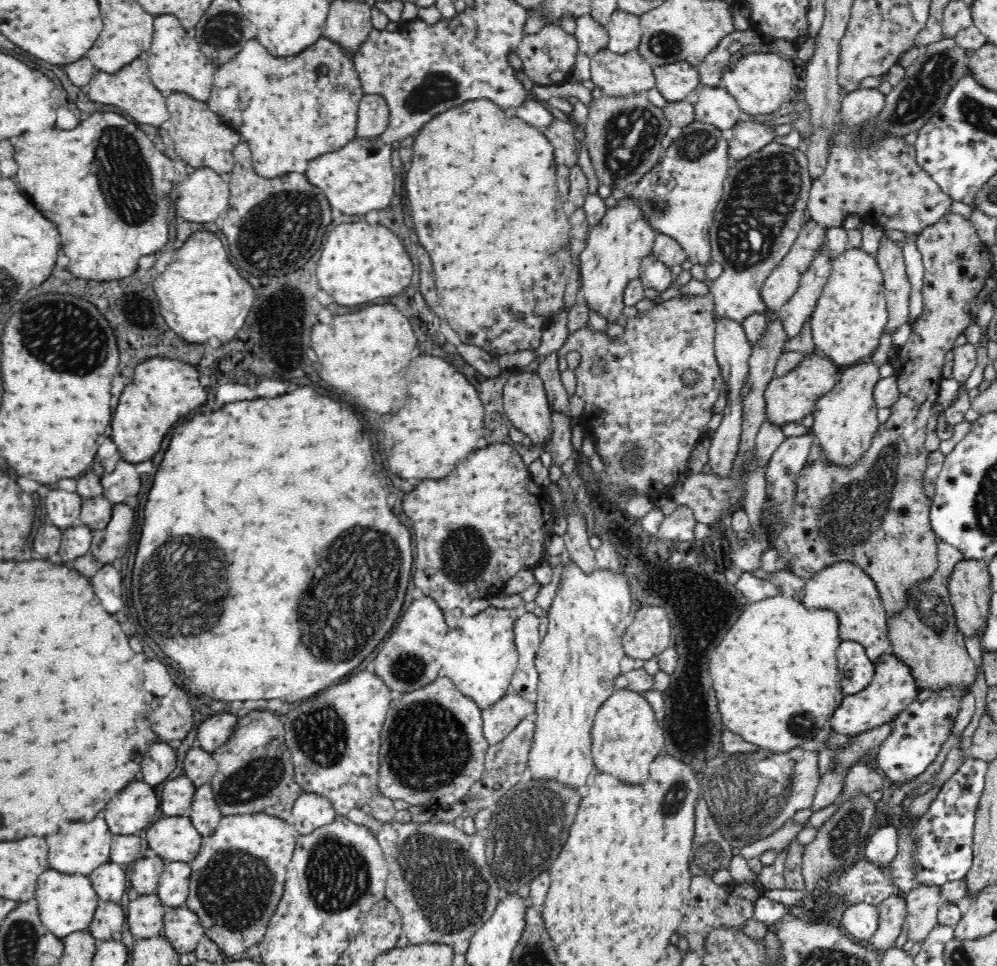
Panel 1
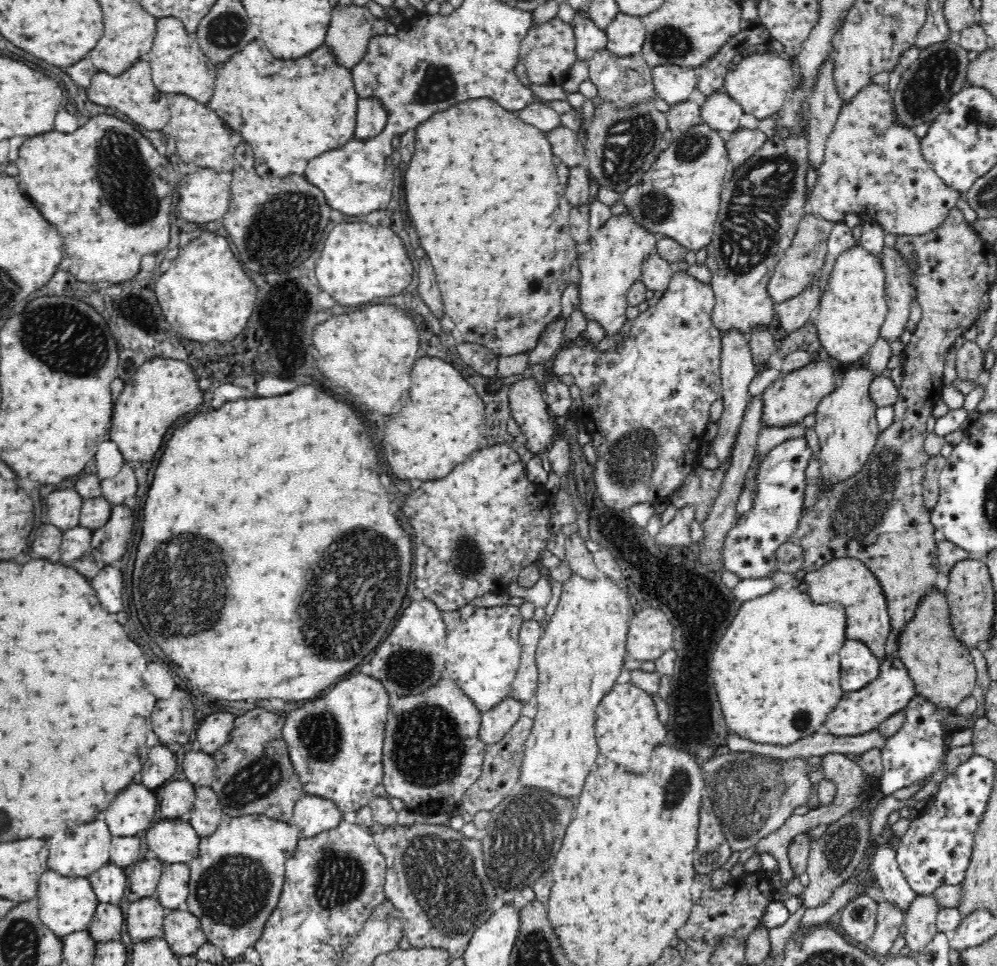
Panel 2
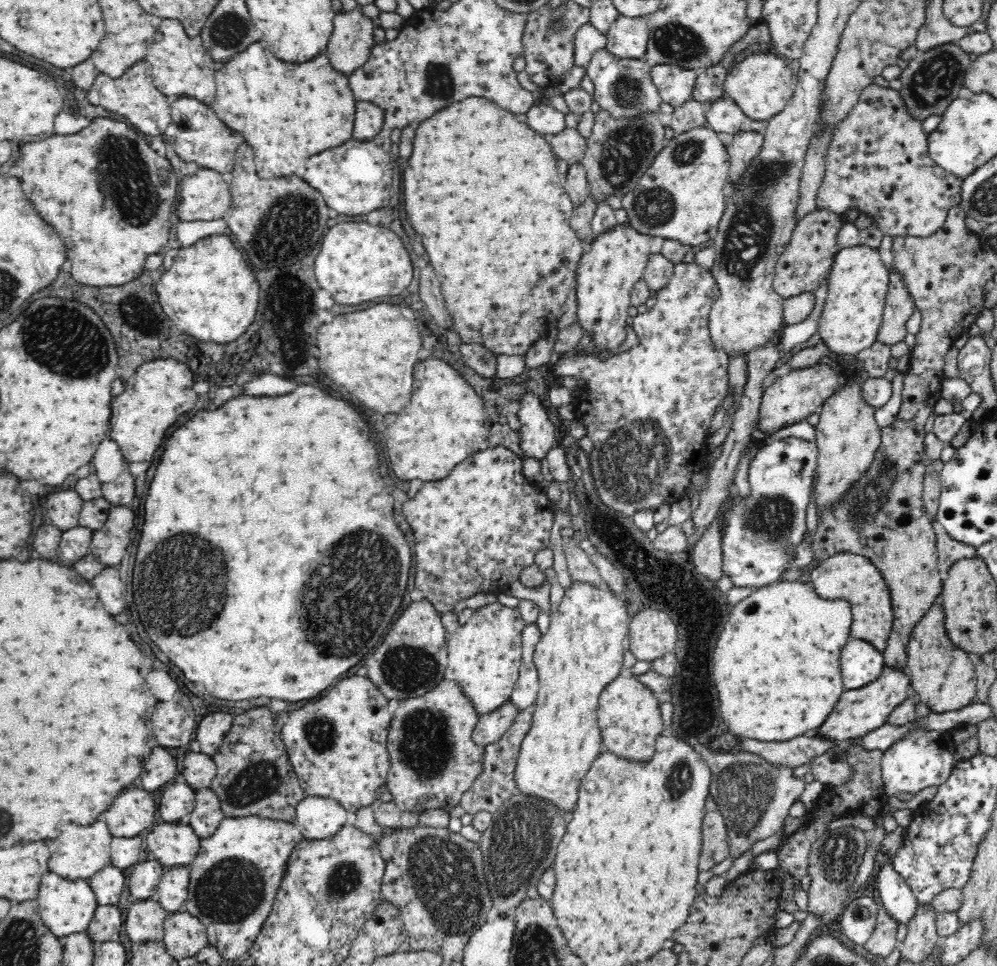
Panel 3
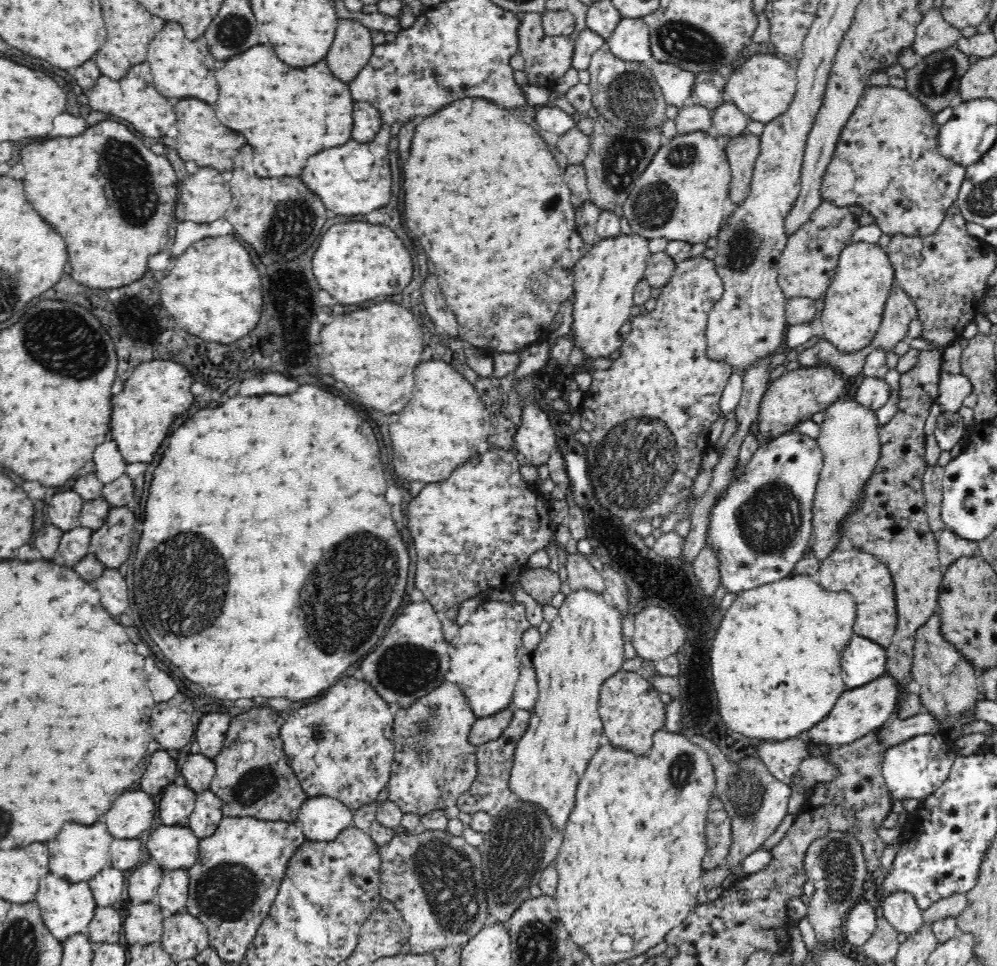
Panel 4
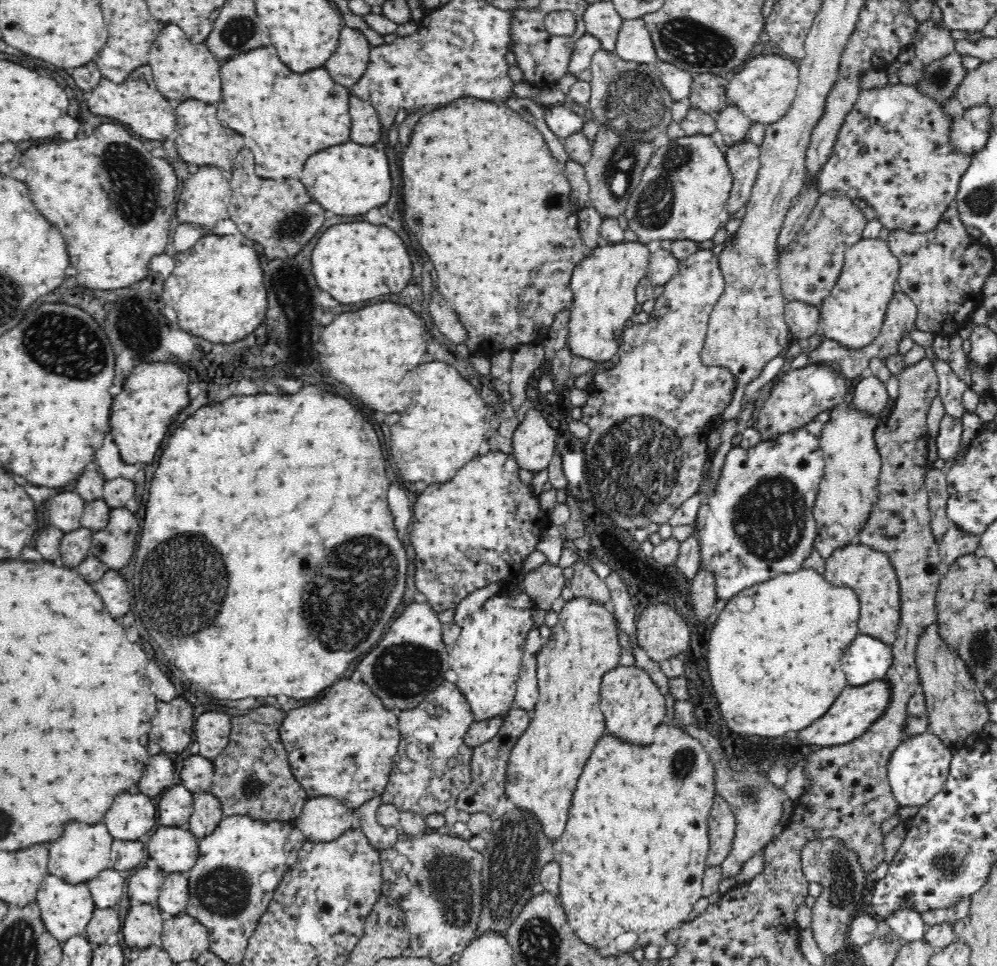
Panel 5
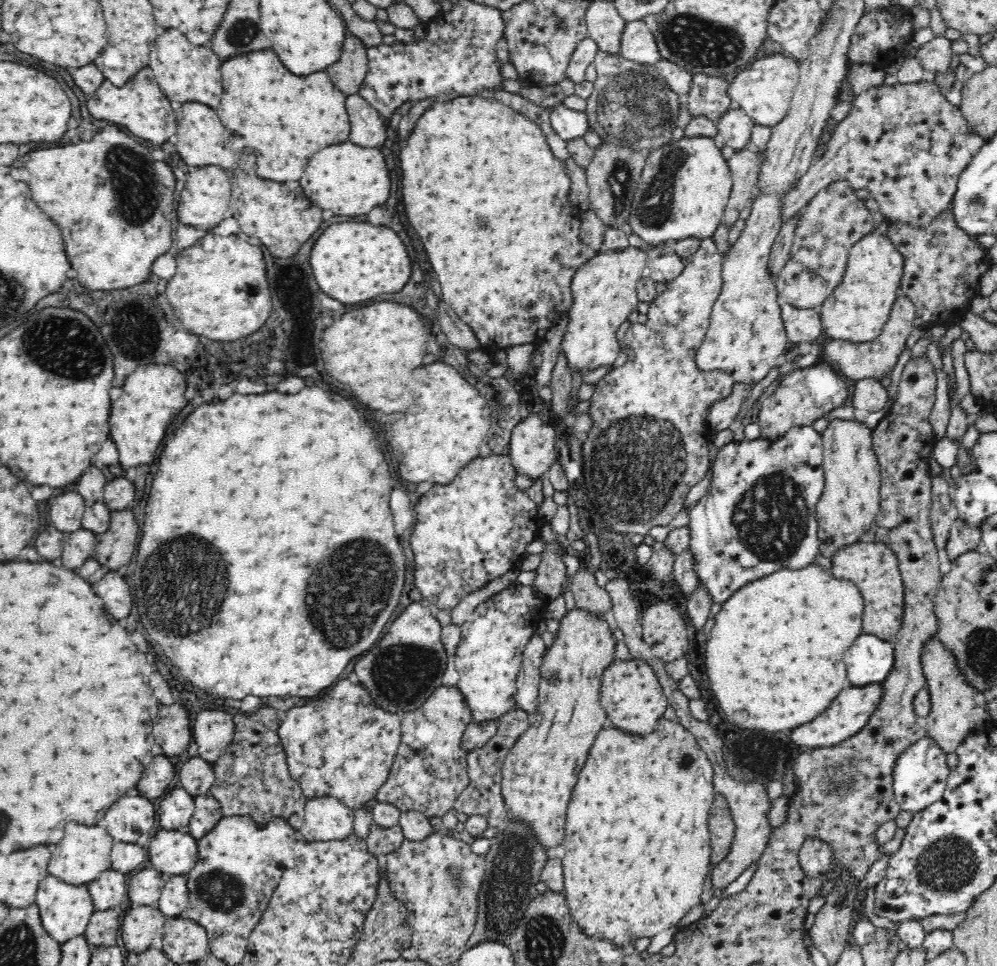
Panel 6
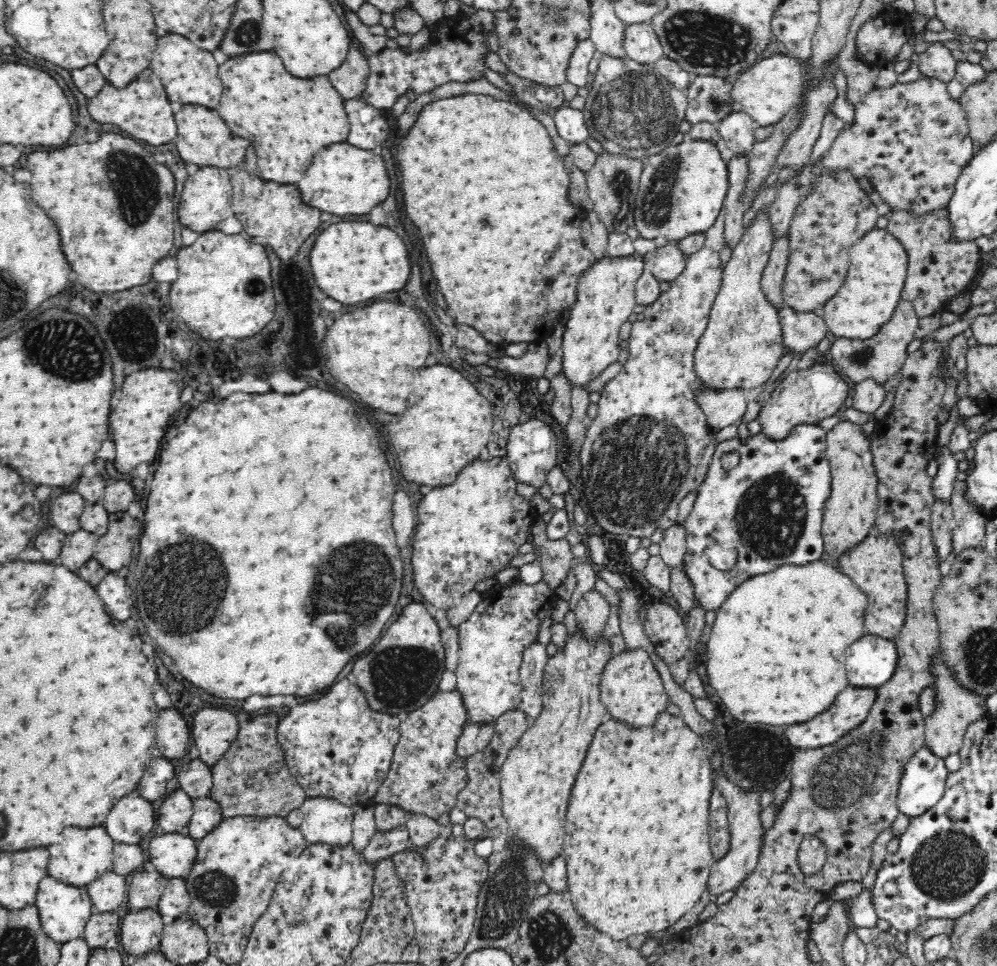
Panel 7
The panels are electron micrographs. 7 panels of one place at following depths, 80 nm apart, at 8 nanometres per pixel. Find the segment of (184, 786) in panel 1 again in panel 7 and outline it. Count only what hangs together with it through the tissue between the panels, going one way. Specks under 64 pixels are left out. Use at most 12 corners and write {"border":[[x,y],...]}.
{"border":[[182,789],[158,804],[158,826],[187,834],[193,799]]}

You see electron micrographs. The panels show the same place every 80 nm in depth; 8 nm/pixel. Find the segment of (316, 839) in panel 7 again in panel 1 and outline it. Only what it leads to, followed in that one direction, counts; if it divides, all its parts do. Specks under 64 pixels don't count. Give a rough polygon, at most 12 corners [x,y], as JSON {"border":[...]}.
{"border":[[303,792],[291,822],[301,835],[336,820],[327,798]]}

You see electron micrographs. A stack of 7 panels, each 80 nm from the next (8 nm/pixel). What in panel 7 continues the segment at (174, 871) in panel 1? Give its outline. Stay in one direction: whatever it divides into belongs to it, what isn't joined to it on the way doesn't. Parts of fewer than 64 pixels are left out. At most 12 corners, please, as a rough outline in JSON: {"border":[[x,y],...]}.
{"border":[[170,878],[157,911],[164,924],[185,918],[191,899],[185,879]]}

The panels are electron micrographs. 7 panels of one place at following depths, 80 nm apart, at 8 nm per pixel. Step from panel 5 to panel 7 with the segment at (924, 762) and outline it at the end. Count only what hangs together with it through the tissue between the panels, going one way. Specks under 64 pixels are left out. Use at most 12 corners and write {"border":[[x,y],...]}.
{"border":[[922,746],[898,790],[912,819],[940,802],[949,771]]}

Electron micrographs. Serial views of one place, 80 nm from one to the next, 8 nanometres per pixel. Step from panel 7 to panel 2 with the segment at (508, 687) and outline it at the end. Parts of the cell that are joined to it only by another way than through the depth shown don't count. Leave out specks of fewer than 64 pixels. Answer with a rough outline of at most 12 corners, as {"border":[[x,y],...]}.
{"border":[[514,605],[448,632],[443,676],[481,713],[511,697],[522,649]]}

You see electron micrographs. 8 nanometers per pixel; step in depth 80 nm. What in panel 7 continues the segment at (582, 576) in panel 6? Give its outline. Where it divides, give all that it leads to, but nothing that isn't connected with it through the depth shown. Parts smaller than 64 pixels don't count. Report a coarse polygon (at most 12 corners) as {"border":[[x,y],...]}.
{"border":[[599,592],[575,606],[577,630],[588,643],[604,634],[610,607]]}

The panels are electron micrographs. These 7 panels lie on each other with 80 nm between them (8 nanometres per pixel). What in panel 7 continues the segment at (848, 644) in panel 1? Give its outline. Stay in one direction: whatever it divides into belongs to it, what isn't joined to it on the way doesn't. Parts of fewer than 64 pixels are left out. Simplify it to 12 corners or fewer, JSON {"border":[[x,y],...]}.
{"border":[[862,636],[848,646],[850,687],[880,689],[895,676],[892,639]]}

